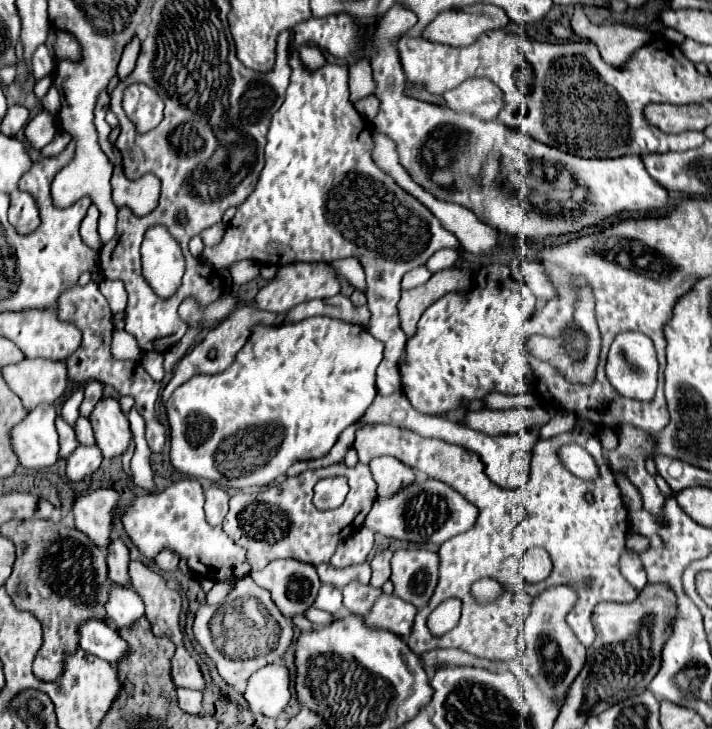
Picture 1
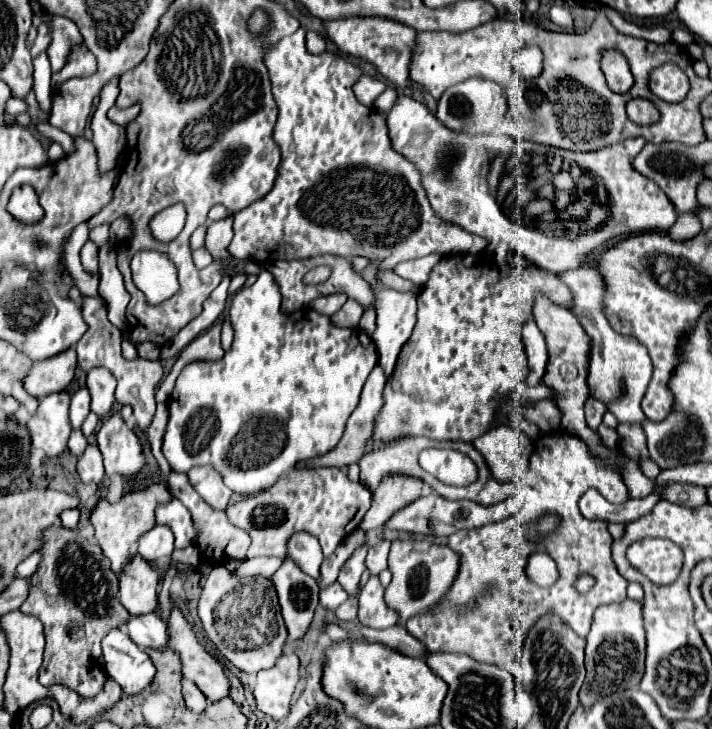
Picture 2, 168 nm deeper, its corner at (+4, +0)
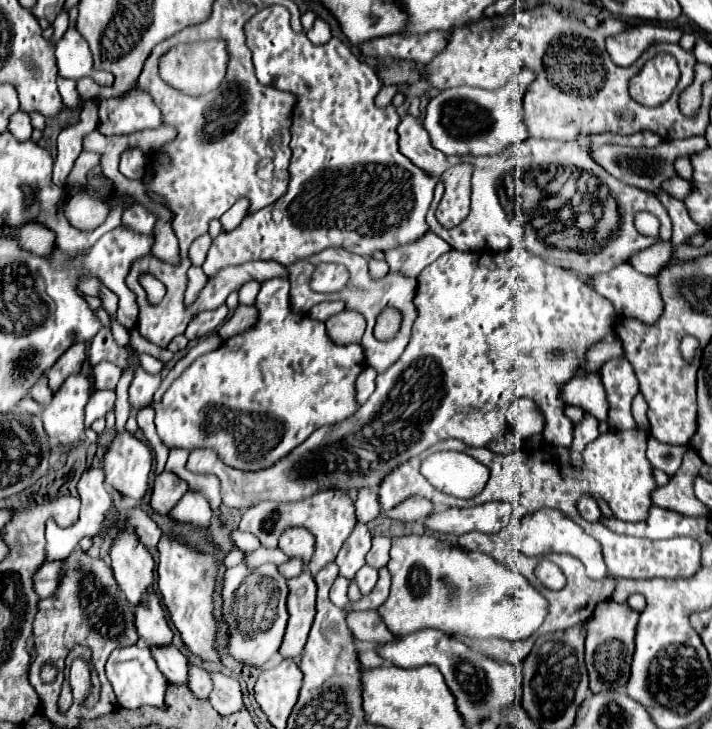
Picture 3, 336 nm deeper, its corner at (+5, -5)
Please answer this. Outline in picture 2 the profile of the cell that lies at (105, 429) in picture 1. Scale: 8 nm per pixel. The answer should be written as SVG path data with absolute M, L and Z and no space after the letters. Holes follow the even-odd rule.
M111 414L103 420L97 432L97 444L103 452L107 476L121 474L131 478L145 464L139 438L133 434L133 430L127 428L121 414Z

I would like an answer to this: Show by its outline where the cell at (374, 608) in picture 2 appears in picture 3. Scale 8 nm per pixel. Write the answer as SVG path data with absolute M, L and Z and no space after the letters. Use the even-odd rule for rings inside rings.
M364 565L364 567L356 573L354 581L356 581L356 585L360 587L362 595L368 595L368 593L374 589L376 581L378 581L378 571L376 571L374 567L370 567L370 565Z

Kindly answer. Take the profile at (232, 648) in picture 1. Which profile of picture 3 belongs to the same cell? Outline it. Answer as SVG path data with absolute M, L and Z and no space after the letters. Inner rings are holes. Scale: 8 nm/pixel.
M264 563L256 569L238 565L226 571L222 597L224 597L224 619L230 627L230 643L226 647L228 653L234 659L244 661L248 665L266 667L278 655L288 621L286 577L272 563Z

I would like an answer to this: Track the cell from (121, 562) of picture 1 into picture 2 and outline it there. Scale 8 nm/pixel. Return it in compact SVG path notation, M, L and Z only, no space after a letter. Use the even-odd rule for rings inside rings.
M133 554L119 572L119 600L129 614L139 616L157 608L157 572L139 554Z

